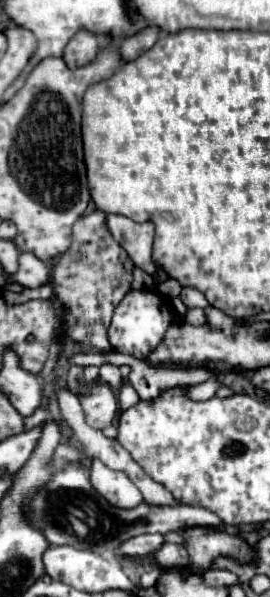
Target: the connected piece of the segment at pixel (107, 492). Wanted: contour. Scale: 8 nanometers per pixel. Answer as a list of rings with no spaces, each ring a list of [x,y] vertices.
[[[93,461],[91,465],[91,483],[111,505],[121,509],[133,509],[143,499],[141,491],[125,473],[107,469],[101,461]]]

